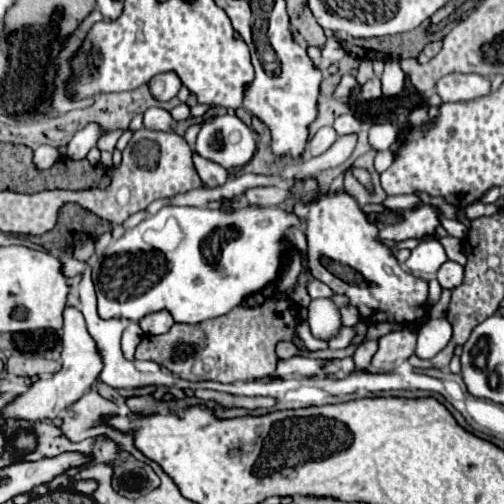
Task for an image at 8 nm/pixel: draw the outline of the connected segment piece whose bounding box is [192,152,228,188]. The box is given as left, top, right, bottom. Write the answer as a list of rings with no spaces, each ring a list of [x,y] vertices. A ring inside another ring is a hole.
[[[194,152],[194,166],[196,166],[196,170],[198,170],[198,174],[200,174],[200,178],[204,180],[204,184],[208,186],[208,188],[214,188],[214,186],[222,186],[224,182],[226,182],[226,178],[228,178],[228,172],[222,168],[222,166],[218,166],[216,162],[212,162],[212,160],[208,160],[208,158],[204,158],[204,156],[200,156],[200,154],[196,154]]]

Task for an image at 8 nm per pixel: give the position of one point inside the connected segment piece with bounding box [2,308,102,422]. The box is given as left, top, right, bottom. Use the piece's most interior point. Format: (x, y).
(81, 365)

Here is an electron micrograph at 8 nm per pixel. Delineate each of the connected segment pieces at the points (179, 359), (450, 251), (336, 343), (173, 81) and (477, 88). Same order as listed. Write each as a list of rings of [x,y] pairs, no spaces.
[[[270,298],[264,304],[256,306],[256,308],[244,308],[244,306],[236,306],[232,312],[220,316],[220,318],[212,318],[200,324],[174,324],[170,328],[170,332],[160,334],[160,336],[144,336],[142,342],[136,348],[136,358],[138,360],[152,360],[158,362],[160,366],[168,368],[170,372],[178,374],[184,380],[190,382],[198,382],[198,380],[214,380],[214,382],[238,382],[238,380],[258,380],[264,376],[272,376],[276,370],[276,342],[278,340],[292,340],[296,338],[296,342],[300,344],[294,328],[298,324],[296,318],[296,304],[290,298]]]
[[[434,233],[433,236],[444,246],[449,260],[456,261],[462,266],[466,265],[467,258],[465,256],[464,247],[461,240],[450,235],[439,237]]]
[[[340,328],[340,330],[336,332],[336,336],[332,336],[332,338],[328,340],[328,346],[334,348],[334,350],[346,348],[346,346],[350,344],[352,336],[354,336],[354,328]]]
[[[160,72],[148,82],[148,86],[156,100],[170,100],[178,94],[182,82],[176,72]]]
[[[448,74],[438,80],[442,102],[470,102],[492,92],[490,80],[480,74]]]

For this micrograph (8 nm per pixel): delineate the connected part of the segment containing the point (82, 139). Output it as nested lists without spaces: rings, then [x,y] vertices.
[[[88,124],[86,128],[78,130],[78,132],[74,134],[74,138],[68,142],[66,154],[68,154],[72,160],[82,160],[82,158],[88,154],[88,150],[90,150],[92,146],[96,146],[100,134],[102,134],[102,132],[100,132],[100,128],[96,128],[96,124]]]

